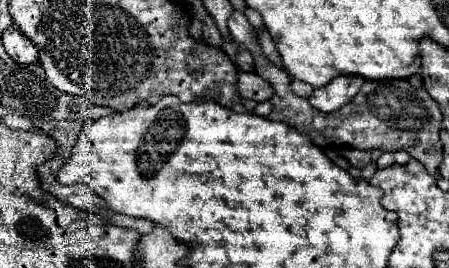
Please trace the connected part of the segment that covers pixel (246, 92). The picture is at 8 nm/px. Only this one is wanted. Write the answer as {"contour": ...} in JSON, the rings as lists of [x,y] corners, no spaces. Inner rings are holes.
{"contour":[[[237,70],[237,94],[245,100],[265,102],[273,96],[273,88],[261,76],[257,76],[253,72]]]}

